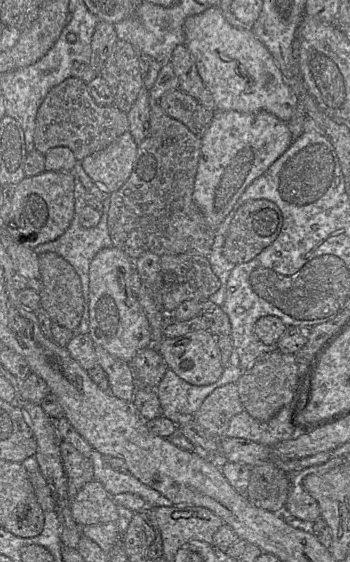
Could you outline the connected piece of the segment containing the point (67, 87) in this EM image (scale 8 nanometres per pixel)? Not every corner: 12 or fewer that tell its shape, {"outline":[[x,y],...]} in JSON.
{"outline":[[72,76],[39,107],[35,149],[78,161],[128,130],[127,113],[96,104]]}

